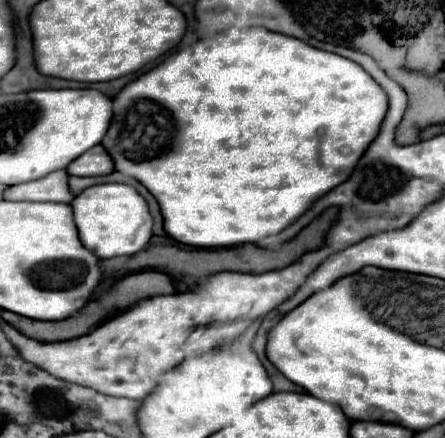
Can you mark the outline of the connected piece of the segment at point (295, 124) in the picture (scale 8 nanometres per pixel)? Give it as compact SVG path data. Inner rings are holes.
M229 28L223 34L201 38L199 42L167 56L159 66L127 84L113 98L113 112L111 128L101 144L111 154L117 172L137 178L157 198L167 234L181 244L197 248L229 248L237 244L255 244L283 232L319 198L343 184L343 180L347 180L351 170L359 164L359 158L363 158L367 152L367 146L373 142L375 134L379 134L379 122L383 122L383 114L387 112L387 94L383 94L383 88L373 82L373 78L369 78L369 74L357 62L351 62L339 54L313 48L299 38L269 32L267 28Z

